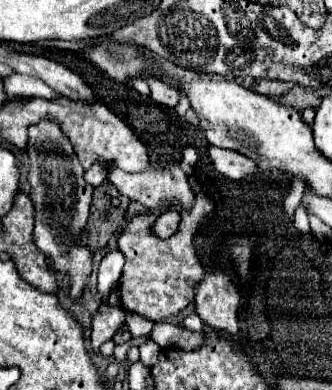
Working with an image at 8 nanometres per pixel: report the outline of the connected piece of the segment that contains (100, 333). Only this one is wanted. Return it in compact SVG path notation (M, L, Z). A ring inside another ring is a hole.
M108 302L100 306L96 316L92 318L92 332L90 332L90 342L92 342L94 352L98 352L100 346L106 340L110 340L114 332L118 330L118 326L124 322L126 322L126 312L122 308L108 306Z

